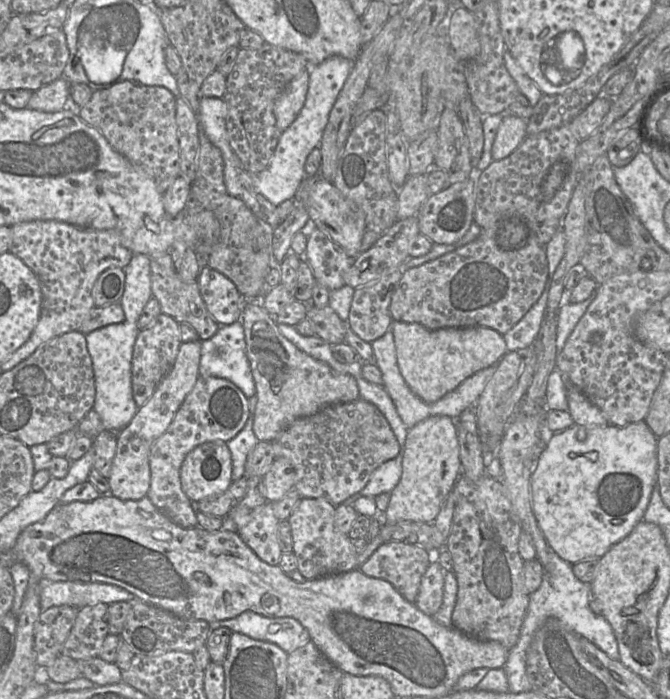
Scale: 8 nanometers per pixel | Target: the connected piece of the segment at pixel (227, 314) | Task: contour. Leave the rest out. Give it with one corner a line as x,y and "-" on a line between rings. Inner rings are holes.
203,266
200,269
197,283
208,312
220,326
230,325
241,320
244,307
250,301
243,299
230,279
215,269

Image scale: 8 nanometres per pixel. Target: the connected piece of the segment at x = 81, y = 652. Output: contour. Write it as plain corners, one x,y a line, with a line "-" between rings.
99,603
78,609
75,623
66,639
61,656
76,661
98,657
109,634
106,613
109,604

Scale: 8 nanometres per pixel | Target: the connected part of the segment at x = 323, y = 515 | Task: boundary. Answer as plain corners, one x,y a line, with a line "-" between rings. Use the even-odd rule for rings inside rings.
301,498
289,519
293,538
293,553
297,559
297,570
305,579
317,579
341,574
358,568
353,541
347,534
335,528
335,509
324,499

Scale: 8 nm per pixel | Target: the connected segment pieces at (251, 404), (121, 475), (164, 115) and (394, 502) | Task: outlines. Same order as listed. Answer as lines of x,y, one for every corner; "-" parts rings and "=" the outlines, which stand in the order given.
256,395
248,399
249,415
242,430
227,442
232,459
232,480
245,476
245,463
248,453
257,444
258,439
253,432
253,421
258,398
=
201,340
182,342
172,369
160,382
153,395
138,408
130,423
119,431
116,453
112,462
108,482
109,493
121,500
139,500
147,496
150,487
149,454
152,443
161,436
187,395
194,388
199,378
201,359
=
133,81
115,82
111,86
92,92
90,99
80,108
79,117
97,129
113,149
142,169
163,194
180,174
180,145
176,122
175,97
163,86
146,86
=
430,416
409,429
399,483
390,493
384,524
400,521
432,523
462,474
456,420
448,416

